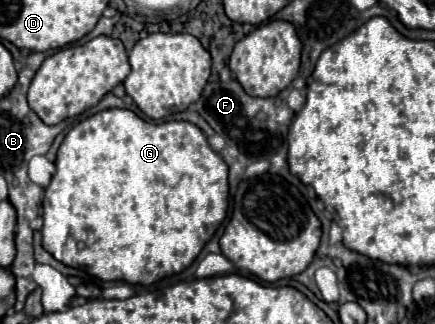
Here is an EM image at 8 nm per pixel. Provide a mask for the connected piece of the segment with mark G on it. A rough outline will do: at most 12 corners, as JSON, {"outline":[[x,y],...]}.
{"outline":[[98,112],[42,246],[100,280],[186,270],[228,212],[190,122]]}

